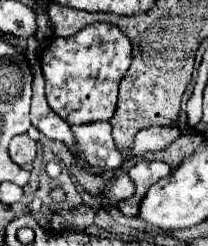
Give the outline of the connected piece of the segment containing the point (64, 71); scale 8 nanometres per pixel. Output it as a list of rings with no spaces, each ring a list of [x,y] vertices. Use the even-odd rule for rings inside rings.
[[[90,24],[68,38],[54,38],[42,50],[48,106],[70,126],[110,120],[116,112],[118,84],[130,66],[130,40],[108,24]]]

